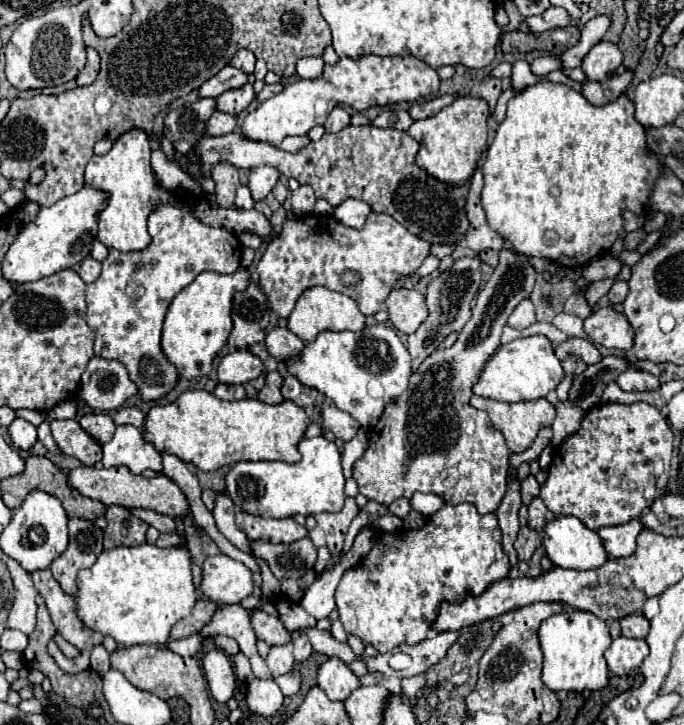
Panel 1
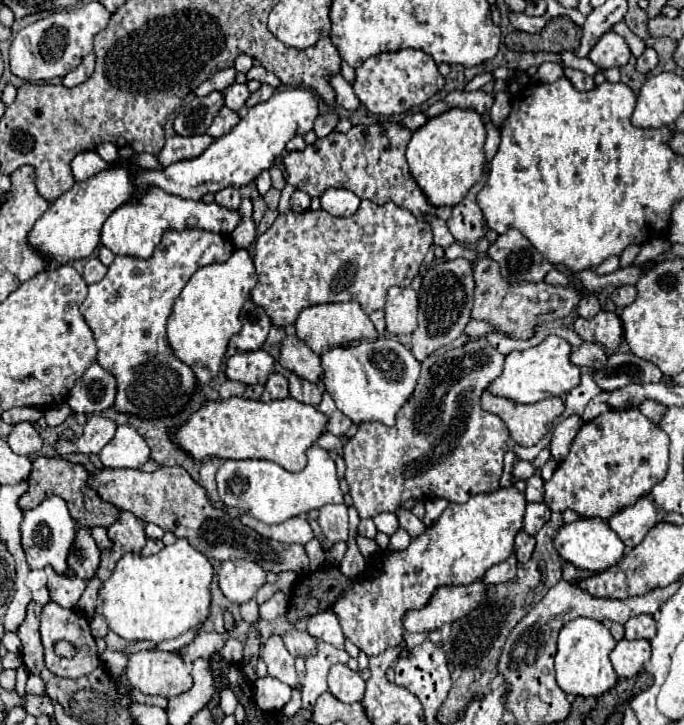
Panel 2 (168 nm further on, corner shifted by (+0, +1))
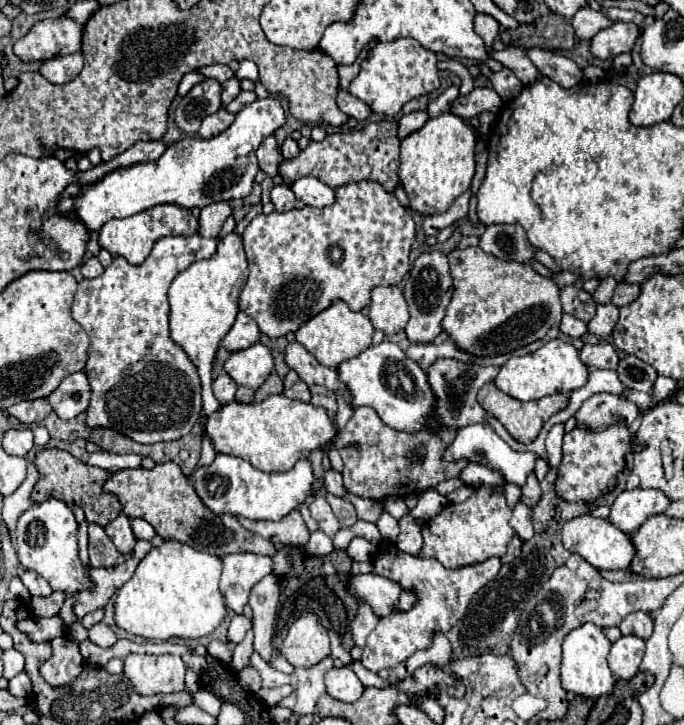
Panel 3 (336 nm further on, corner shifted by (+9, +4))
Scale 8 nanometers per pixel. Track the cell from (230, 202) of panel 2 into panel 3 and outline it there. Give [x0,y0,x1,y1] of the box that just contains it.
[199,202,231,238]

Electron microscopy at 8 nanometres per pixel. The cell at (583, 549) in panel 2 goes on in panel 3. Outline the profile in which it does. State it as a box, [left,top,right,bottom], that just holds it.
[563,514,637,570]

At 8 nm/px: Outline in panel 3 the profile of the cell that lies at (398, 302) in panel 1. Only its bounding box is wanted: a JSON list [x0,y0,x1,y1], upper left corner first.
[369,286,409,334]

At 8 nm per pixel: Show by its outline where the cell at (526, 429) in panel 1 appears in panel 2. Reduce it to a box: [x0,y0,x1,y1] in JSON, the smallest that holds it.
[482,391,562,447]

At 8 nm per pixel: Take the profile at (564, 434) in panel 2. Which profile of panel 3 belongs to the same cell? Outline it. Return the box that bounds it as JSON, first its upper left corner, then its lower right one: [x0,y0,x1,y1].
[547,424,563,468]

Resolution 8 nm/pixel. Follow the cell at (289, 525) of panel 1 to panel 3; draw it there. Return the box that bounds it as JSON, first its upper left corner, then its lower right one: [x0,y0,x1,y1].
[239,510,309,546]

